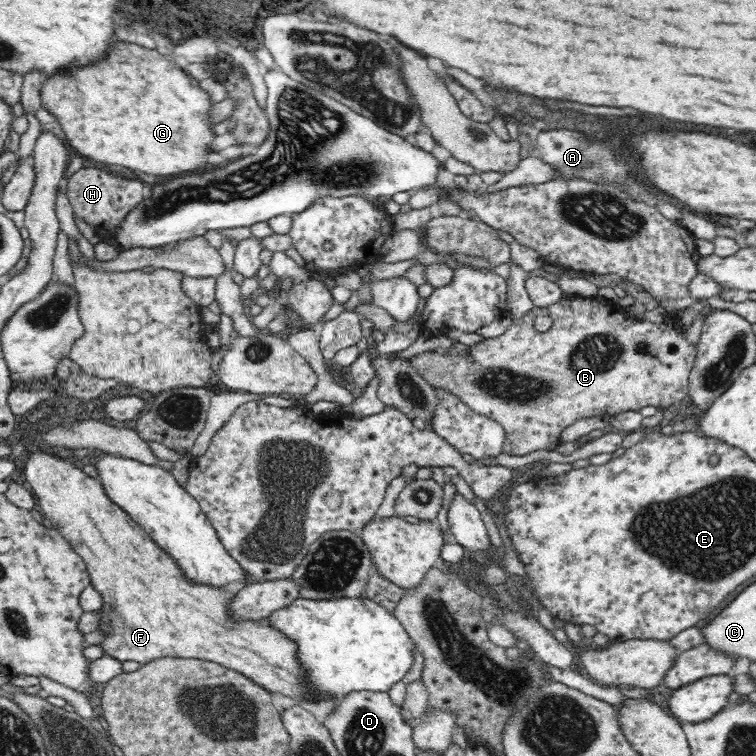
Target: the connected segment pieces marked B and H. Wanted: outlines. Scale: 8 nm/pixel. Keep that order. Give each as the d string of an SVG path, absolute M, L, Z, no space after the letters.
M566 294L562 302L548 306L545 311L536 309L535 314L544 313L545 316L552 318L552 328L548 332L538 332L533 327L534 317L523 317L511 321L507 332L496 338L490 338L472 346L470 348L470 356L473 358L469 360L461 355L453 354L454 350L448 350L449 353L434 353L424 352L411 357L409 361L412 367L418 370L419 374L432 385L433 388L443 388L452 394L455 394L464 404L467 404L474 412L481 414L481 416L488 416L493 418L496 422L502 425L505 430L505 440L503 452L504 454L512 454L512 456L524 456L536 450L549 450L552 443L560 442L562 430L568 428L570 424L576 422L579 418L588 418L589 416L599 416L603 419L608 418L609 415L624 412L624 410L640 411L646 406L655 406L658 409L666 410L687 399L687 390L692 368L694 368L696 353L698 351L698 343L690 343L686 338L684 332L669 318L666 321L656 324L656 322L644 323L637 320L635 317L629 316L618 310L613 303L604 298L590 298L577 297Z
M81 167L71 176L64 176L62 185L75 218L94 226L99 240L108 244L116 244L116 231L121 229L127 214L144 200L144 189L147 187L140 180L113 176L112 173L106 173L96 167Z

